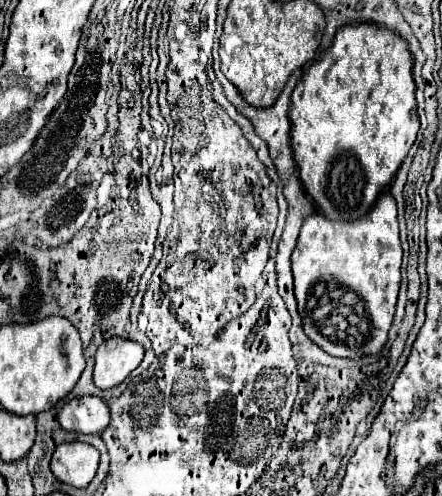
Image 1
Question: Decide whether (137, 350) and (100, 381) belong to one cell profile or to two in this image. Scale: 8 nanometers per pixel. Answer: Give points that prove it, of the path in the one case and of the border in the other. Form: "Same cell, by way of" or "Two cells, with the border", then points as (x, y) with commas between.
Same cell, by way of (116, 362)

